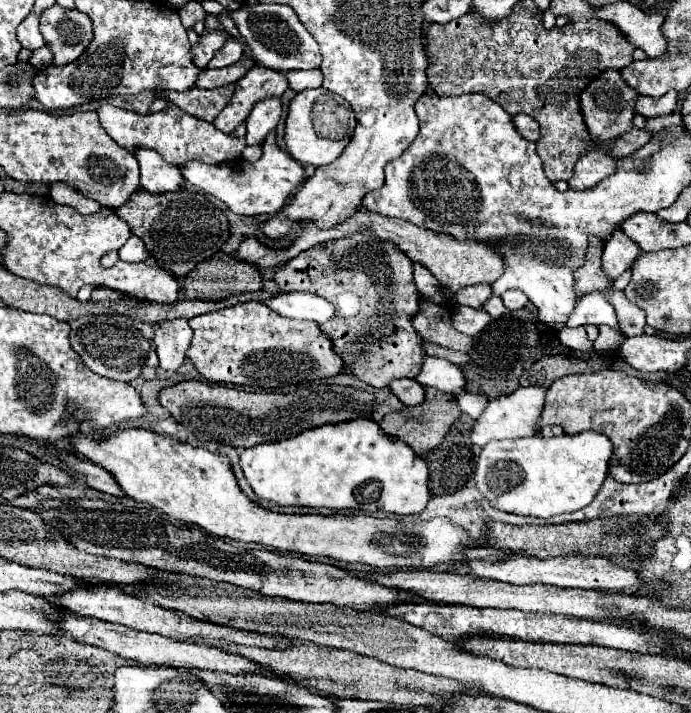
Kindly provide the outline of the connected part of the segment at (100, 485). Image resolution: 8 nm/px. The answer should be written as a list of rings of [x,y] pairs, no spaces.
[[[62,454],[62,460],[64,460],[66,464],[70,464],[76,472],[82,472],[82,474],[86,476],[86,484],[88,484],[90,488],[96,488],[96,490],[100,490],[100,492],[112,494],[112,496],[116,496],[116,498],[124,498],[124,496],[126,496],[126,494],[122,492],[122,488],[120,488],[120,484],[114,482],[114,476],[110,476],[102,466],[96,466],[96,464],[88,462],[88,460],[80,460],[80,458],[74,456],[74,454]]]

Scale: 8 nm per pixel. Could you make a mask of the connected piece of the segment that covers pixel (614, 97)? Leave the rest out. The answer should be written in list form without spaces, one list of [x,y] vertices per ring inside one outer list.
[[[604,70],[584,88],[584,92],[580,94],[580,110],[590,132],[590,148],[580,156],[580,160],[574,166],[574,176],[568,180],[568,186],[572,190],[594,188],[600,180],[616,172],[618,158],[610,154],[610,144],[634,128],[632,116],[636,116],[636,100],[638,92],[634,92],[634,88],[630,88],[622,80],[620,70]]]

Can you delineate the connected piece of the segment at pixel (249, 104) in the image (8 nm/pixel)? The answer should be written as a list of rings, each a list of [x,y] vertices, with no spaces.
[[[252,66],[244,78],[234,84],[232,100],[224,106],[224,110],[212,122],[218,130],[230,134],[238,124],[242,124],[248,112],[258,104],[258,100],[270,96],[282,96],[288,88],[288,80],[284,74],[274,72],[264,66]]]

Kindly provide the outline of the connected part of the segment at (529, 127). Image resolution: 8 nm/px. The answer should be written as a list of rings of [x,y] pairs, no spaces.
[[[516,114],[514,118],[512,118],[512,122],[516,124],[514,128],[518,130],[518,134],[520,136],[524,136],[526,140],[538,140],[538,136],[540,136],[540,126],[538,126],[538,122],[534,120],[534,118],[530,118],[528,114]]]

